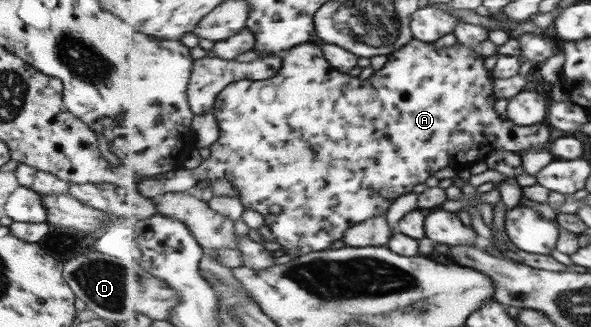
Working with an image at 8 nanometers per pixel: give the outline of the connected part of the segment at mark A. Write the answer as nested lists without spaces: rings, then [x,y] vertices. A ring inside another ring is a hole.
[[[414,38],[402,49],[387,56],[388,60],[382,68],[374,71],[368,79],[360,77],[350,77],[337,70],[327,59],[323,52],[322,45],[318,46],[314,42],[297,45],[284,52],[282,71],[278,77],[272,77],[268,81],[238,81],[234,85],[228,85],[222,95],[217,97],[217,103],[212,112],[217,117],[220,126],[220,138],[209,149],[210,157],[206,158],[195,169],[176,169],[154,173],[152,177],[144,182],[140,182],[138,189],[141,194],[148,199],[156,198],[158,194],[167,194],[178,191],[191,191],[196,188],[198,181],[212,181],[214,179],[229,180],[232,185],[240,190],[241,204],[248,209],[255,210],[264,217],[264,224],[270,228],[274,239],[282,245],[281,252],[286,253],[292,259],[312,253],[322,249],[328,249],[334,241],[342,240],[345,232],[353,225],[361,224],[363,221],[372,220],[374,217],[387,216],[388,209],[402,195],[412,193],[416,185],[425,184],[430,177],[434,177],[440,169],[445,167],[455,170],[470,170],[474,165],[485,161],[492,151],[504,150],[520,155],[526,150],[546,151],[552,142],[552,131],[549,124],[539,123],[533,126],[516,125],[507,115],[502,118],[498,111],[494,109],[497,98],[494,96],[494,74],[493,70],[486,69],[484,57],[478,48],[466,47],[457,42],[448,48],[436,48],[432,43],[426,43]],[[278,205],[281,208],[278,215],[270,213],[270,207]]]

